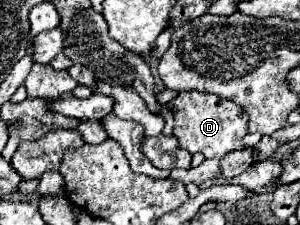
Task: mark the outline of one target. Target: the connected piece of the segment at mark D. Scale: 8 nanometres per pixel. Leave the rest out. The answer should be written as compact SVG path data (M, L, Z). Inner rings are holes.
M191 90L179 92L177 98L171 100L171 108L175 108L173 134L179 140L179 148L189 154L201 152L205 158L223 158L229 152L245 148L243 136L247 134L247 114L237 104L231 104L231 100Z

